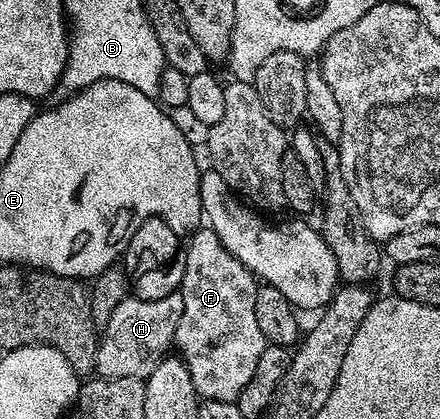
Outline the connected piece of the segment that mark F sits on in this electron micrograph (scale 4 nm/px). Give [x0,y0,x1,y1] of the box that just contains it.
[175,226,267,402]

